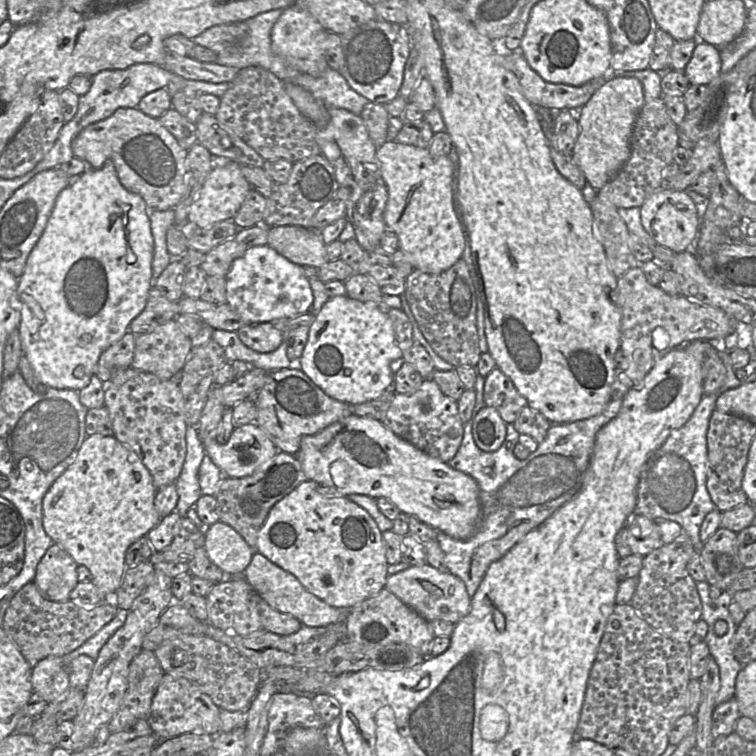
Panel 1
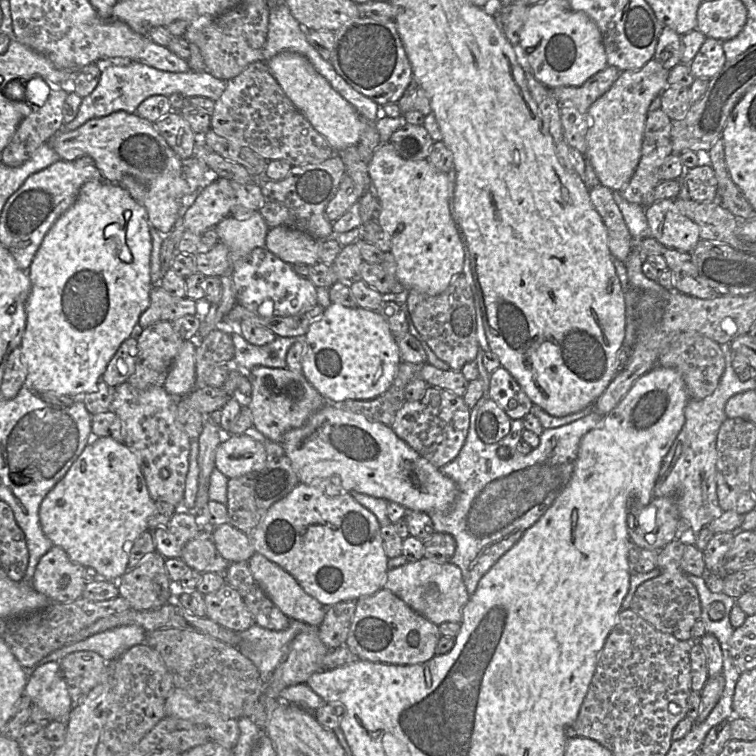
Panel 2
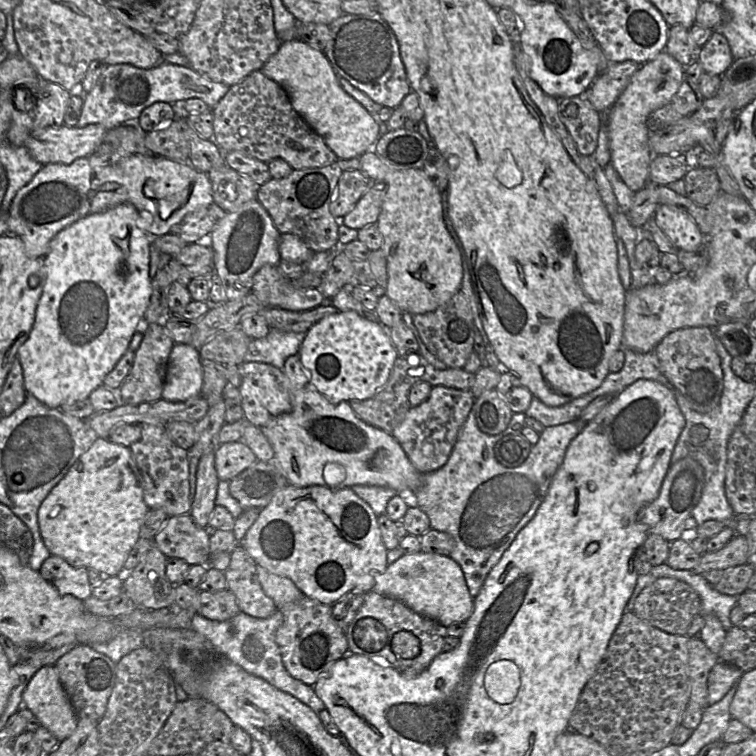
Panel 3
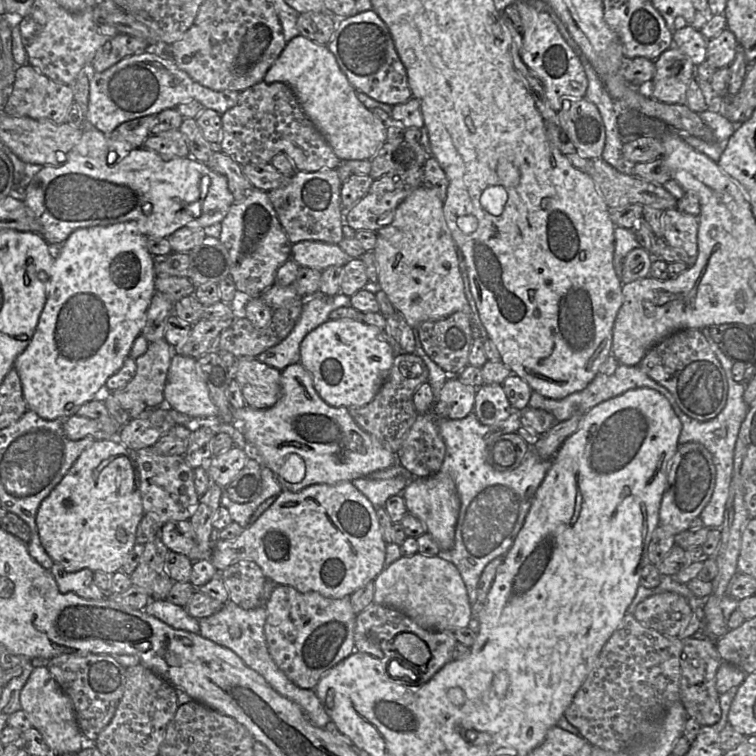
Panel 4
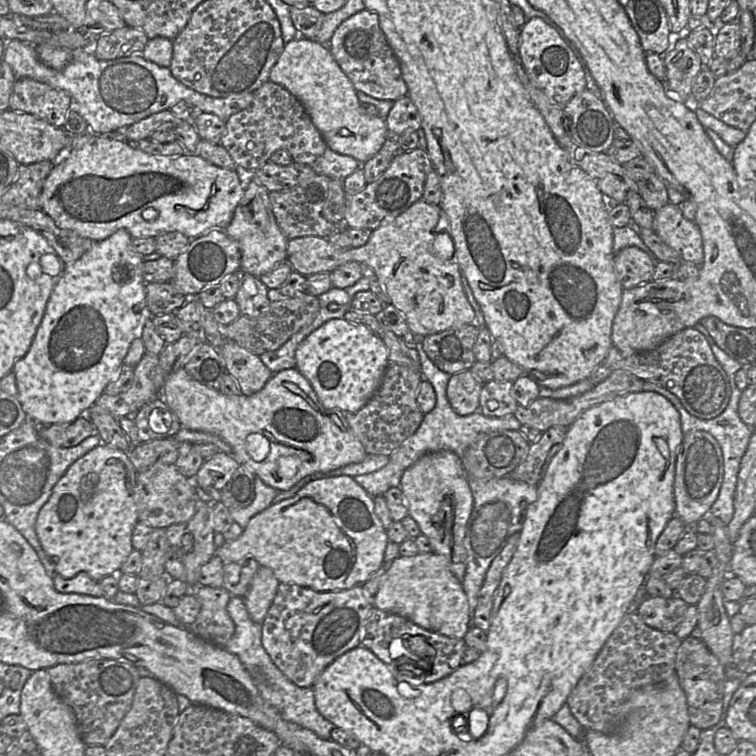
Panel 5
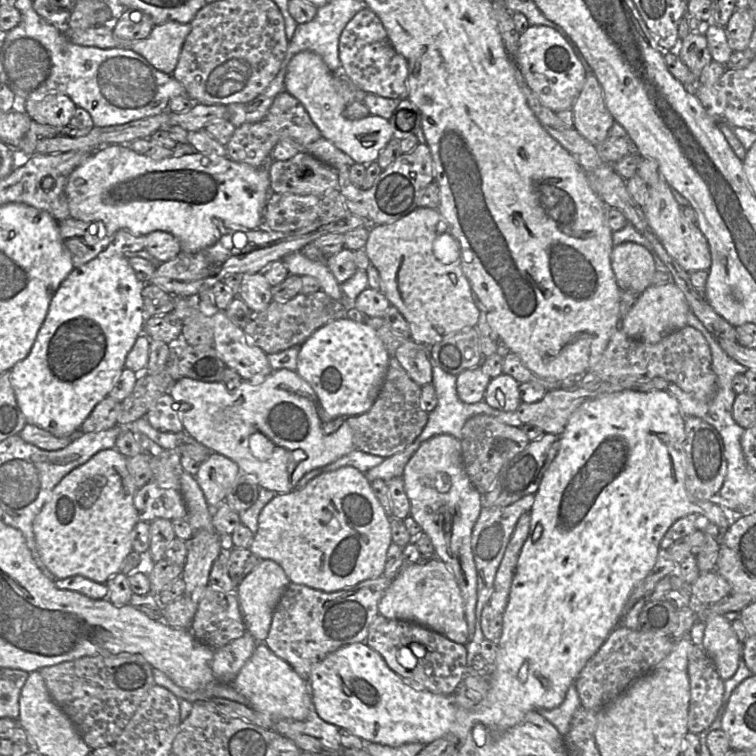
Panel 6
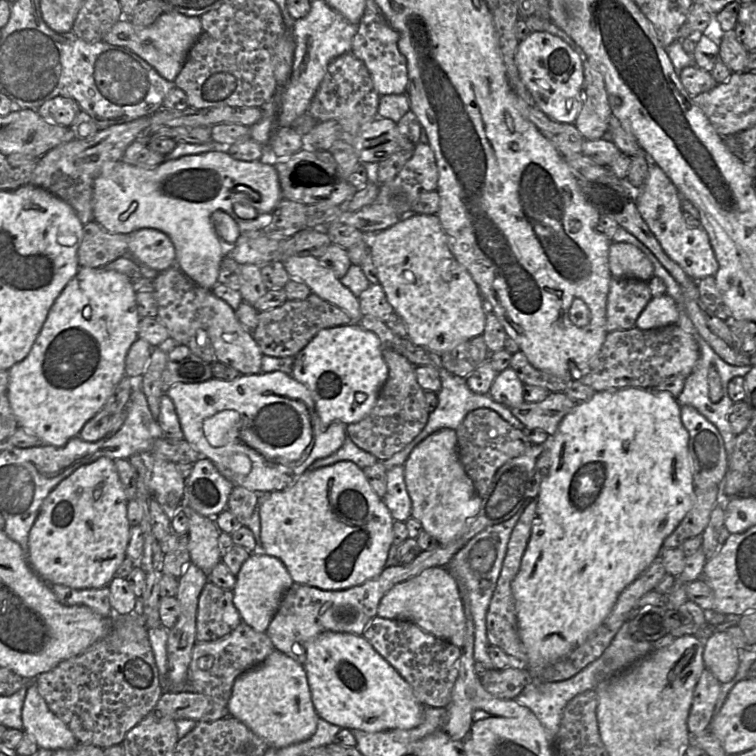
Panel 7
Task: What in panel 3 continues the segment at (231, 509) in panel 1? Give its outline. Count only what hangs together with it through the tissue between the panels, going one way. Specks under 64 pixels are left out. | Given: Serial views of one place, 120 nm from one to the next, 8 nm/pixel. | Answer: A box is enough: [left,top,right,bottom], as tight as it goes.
[229,460,289,510]

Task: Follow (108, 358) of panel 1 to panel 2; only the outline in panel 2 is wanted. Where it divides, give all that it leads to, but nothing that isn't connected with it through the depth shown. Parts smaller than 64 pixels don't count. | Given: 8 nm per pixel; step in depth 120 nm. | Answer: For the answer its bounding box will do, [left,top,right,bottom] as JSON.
[102,337,138,387]

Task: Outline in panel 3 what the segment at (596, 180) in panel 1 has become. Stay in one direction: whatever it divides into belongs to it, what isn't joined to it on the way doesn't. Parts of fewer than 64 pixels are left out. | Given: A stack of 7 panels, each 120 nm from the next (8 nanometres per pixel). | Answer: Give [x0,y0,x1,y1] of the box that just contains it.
[607,52,684,192]

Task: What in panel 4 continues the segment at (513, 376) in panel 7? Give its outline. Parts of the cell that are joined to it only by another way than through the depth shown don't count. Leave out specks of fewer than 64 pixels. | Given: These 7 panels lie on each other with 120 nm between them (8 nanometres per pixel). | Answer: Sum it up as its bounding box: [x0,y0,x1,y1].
[474,384,513,426]

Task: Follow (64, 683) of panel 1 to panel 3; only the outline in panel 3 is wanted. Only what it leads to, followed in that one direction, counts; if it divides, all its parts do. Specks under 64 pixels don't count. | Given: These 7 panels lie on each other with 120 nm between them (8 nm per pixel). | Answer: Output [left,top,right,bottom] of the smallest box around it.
[22,665,78,741]

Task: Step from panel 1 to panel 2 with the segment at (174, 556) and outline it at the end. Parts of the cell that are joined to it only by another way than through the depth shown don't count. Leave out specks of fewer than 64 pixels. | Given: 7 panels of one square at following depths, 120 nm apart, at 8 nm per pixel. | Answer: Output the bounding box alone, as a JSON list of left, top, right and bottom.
[181,528,230,573]

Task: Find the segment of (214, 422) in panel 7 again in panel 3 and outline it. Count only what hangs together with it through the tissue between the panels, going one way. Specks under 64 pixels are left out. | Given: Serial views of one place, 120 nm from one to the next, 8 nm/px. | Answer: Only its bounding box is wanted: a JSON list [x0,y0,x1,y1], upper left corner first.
[162,344,423,493]

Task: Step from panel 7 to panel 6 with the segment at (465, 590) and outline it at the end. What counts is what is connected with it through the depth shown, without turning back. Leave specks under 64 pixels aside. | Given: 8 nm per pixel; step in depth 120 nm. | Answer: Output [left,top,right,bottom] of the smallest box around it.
[465,494,535,667]

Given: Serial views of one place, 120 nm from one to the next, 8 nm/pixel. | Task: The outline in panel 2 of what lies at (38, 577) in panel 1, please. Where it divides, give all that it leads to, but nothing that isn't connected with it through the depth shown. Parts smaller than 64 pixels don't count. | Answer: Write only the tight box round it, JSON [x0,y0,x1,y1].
[31,545,86,603]

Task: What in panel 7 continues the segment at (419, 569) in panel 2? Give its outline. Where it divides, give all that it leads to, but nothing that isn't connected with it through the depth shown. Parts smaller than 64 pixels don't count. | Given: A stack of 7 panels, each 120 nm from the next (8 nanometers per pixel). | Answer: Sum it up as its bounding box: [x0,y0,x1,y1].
[377,567,466,649]

